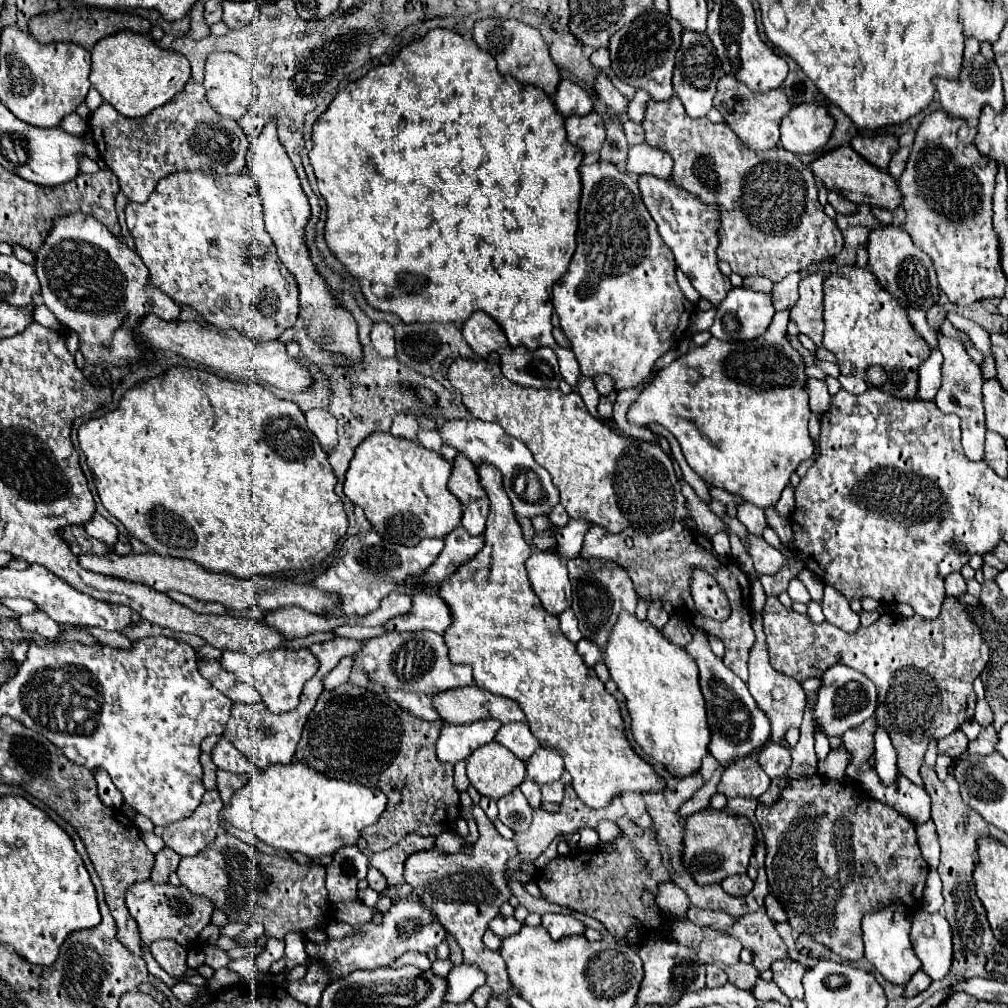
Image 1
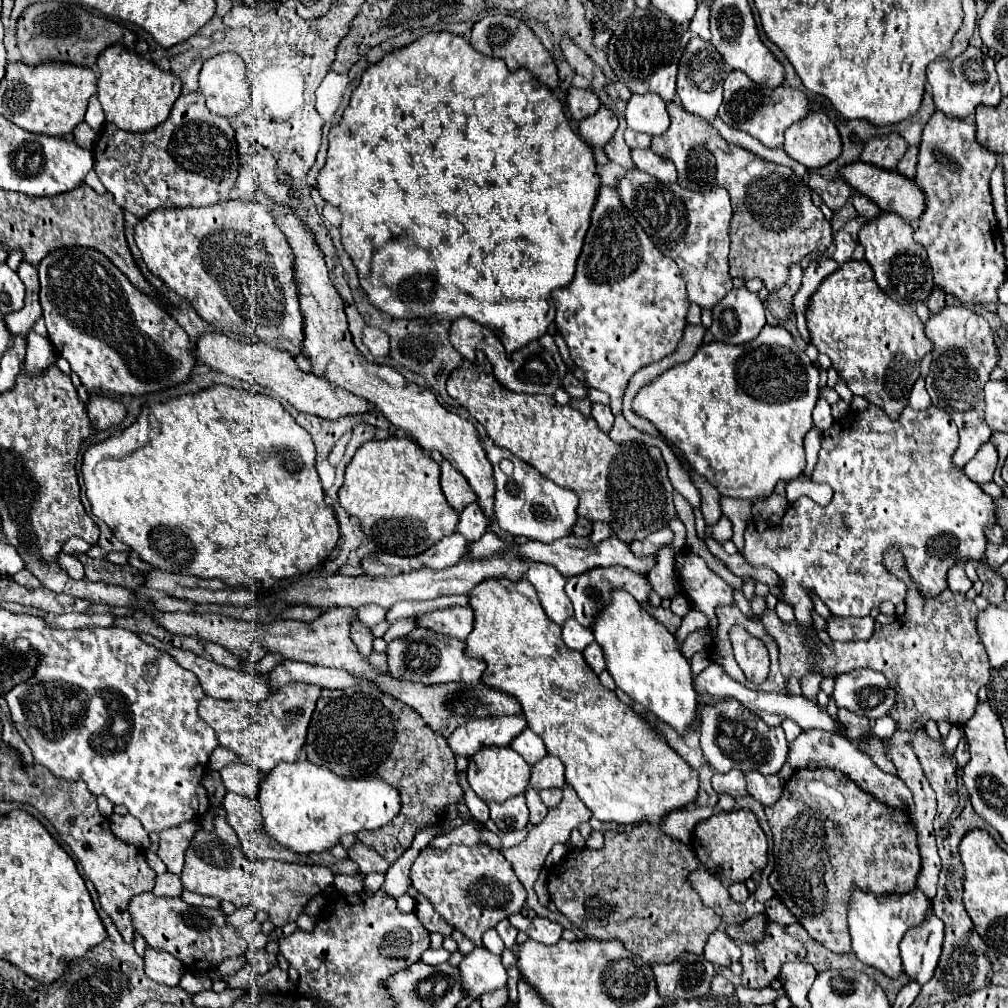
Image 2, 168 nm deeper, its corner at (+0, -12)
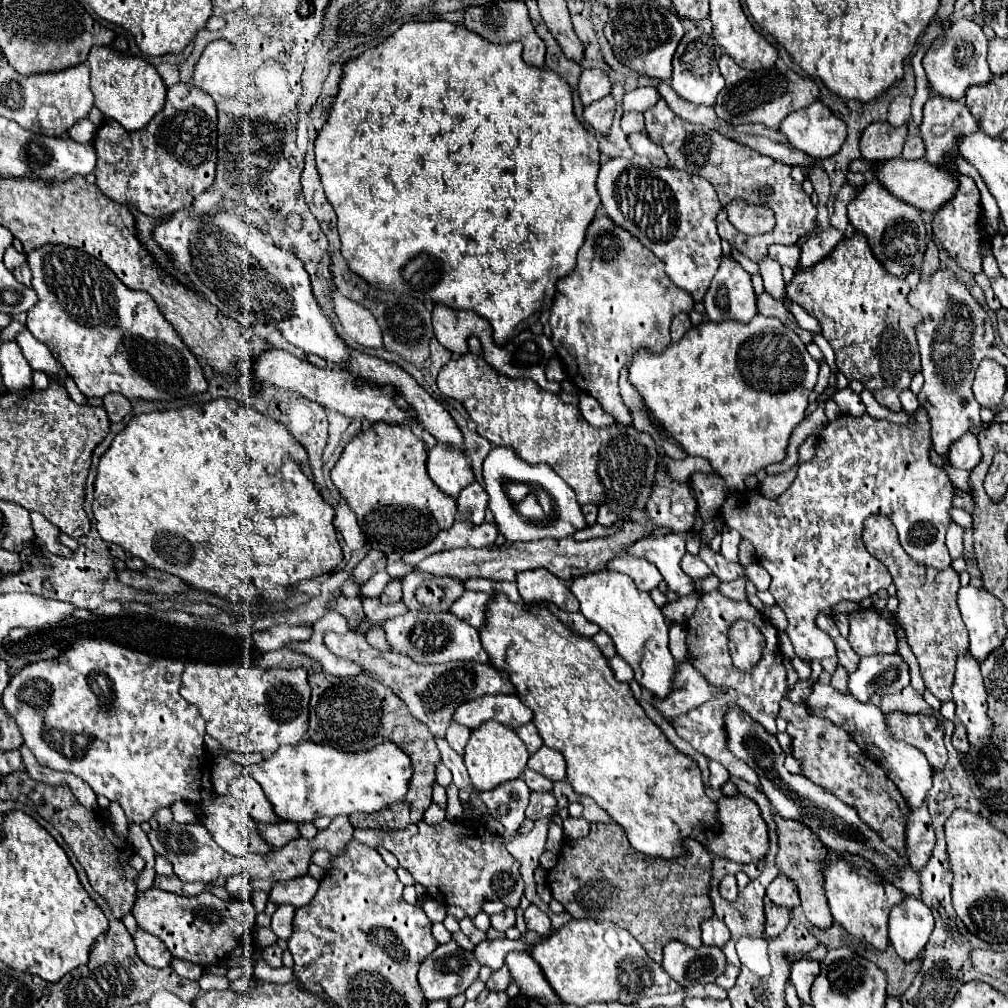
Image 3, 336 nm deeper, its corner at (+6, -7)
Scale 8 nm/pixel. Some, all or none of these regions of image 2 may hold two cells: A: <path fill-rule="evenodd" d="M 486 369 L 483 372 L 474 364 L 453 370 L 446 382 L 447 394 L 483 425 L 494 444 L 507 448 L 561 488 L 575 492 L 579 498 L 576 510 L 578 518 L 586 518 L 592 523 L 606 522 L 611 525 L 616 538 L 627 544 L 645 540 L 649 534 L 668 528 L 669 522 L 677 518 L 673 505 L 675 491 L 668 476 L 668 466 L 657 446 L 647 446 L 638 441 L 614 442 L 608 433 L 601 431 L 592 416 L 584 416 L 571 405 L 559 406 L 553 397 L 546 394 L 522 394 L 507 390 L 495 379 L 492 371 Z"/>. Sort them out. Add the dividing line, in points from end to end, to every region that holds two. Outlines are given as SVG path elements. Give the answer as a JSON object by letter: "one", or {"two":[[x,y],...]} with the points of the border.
{"A":"one"}

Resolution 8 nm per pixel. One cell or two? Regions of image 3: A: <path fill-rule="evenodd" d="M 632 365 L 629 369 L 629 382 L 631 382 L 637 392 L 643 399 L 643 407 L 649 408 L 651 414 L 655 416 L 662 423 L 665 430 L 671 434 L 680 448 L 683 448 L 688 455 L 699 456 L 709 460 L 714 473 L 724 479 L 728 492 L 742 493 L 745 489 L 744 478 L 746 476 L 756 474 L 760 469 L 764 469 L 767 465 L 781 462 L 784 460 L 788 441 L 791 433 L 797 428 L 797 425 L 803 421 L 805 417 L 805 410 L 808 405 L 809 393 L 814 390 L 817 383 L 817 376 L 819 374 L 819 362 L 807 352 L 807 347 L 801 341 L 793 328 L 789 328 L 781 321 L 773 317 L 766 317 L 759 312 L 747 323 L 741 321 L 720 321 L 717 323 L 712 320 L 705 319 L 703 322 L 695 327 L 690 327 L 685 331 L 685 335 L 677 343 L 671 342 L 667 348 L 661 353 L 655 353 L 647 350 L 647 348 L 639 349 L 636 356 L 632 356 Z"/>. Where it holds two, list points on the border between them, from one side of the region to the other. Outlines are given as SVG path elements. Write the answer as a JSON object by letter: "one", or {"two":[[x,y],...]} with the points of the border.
{"A":"one"}

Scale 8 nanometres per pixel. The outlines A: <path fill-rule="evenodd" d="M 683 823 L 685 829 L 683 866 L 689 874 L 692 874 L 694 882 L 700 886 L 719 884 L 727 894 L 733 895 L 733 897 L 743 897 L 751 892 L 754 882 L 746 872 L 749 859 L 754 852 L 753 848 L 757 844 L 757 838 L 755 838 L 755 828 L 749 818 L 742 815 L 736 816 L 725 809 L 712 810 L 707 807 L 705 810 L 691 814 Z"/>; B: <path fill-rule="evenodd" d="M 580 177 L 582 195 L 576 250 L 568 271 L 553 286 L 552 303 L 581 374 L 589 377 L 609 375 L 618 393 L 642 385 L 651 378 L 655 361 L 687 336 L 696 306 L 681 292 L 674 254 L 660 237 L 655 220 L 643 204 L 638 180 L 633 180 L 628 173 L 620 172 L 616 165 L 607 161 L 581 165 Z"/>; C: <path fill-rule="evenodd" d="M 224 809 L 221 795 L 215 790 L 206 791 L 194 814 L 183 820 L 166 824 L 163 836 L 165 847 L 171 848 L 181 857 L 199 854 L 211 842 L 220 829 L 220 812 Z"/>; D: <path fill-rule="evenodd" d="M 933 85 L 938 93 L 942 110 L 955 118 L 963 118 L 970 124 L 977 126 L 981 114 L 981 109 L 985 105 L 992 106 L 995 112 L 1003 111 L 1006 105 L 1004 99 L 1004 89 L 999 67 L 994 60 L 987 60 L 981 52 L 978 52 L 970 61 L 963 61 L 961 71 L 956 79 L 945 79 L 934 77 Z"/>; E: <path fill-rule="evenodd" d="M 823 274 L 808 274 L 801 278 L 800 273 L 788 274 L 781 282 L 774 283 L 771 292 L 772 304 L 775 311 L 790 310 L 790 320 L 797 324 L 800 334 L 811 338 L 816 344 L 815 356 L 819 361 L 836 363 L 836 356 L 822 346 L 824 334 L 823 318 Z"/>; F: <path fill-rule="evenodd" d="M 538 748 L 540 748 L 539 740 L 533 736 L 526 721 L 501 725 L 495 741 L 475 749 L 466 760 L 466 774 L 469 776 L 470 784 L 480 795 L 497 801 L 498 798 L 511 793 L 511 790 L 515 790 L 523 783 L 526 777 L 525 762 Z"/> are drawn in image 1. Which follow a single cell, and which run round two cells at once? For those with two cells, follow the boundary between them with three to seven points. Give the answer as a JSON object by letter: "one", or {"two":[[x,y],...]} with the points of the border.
{"A":{"two":[[745,873],[728,875],[718,883]]},"B":"one","C":"one","D":"one","E":{"two":[[801,278],[797,284],[797,299],[790,309]]},"F":{"two":[[495,741],[507,747],[524,762]]}}

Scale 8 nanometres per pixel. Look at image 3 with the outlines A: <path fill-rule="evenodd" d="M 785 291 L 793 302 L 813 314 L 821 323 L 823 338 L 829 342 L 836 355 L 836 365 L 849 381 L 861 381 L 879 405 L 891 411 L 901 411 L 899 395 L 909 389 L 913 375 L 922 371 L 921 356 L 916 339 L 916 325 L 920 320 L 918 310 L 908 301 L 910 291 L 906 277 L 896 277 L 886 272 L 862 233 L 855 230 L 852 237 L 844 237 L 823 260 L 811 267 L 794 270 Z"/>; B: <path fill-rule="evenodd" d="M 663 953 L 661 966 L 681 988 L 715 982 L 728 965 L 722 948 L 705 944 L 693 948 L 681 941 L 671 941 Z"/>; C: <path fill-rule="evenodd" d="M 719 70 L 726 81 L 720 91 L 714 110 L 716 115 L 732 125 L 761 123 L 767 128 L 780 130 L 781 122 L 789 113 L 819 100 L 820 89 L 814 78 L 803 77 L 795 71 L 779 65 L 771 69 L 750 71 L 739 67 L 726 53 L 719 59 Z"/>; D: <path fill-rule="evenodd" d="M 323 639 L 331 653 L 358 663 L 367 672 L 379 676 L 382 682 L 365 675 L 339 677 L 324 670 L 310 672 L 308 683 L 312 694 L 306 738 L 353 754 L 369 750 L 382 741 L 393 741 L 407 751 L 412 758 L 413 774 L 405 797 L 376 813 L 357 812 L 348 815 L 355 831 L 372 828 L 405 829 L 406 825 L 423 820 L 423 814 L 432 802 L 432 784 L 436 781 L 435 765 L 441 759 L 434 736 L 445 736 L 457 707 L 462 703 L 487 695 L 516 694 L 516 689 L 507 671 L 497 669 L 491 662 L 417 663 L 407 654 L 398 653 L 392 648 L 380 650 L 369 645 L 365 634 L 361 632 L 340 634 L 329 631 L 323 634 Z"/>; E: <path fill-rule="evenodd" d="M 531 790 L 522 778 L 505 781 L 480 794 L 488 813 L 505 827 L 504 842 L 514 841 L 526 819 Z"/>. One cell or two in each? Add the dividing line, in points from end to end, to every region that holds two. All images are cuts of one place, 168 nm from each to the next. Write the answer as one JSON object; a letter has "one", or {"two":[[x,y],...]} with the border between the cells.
{"A":"one","B":"one","C":"one","D":{"two":[[381,683],[405,705],[433,736]]},"E":"one"}

